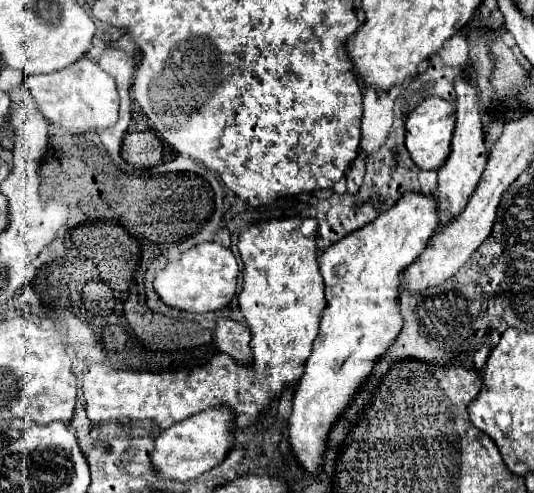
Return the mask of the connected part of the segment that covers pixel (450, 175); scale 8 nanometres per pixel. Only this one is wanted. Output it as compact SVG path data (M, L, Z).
M468 78L456 80L456 128L452 138L452 152L448 160L444 162L444 168L438 170L438 210L440 210L440 224L448 222L456 214L464 210L464 204L468 204L468 196L476 190L476 184L480 180L480 174L486 164L486 148L482 142L482 118L480 118L480 106L476 98L476 90Z

